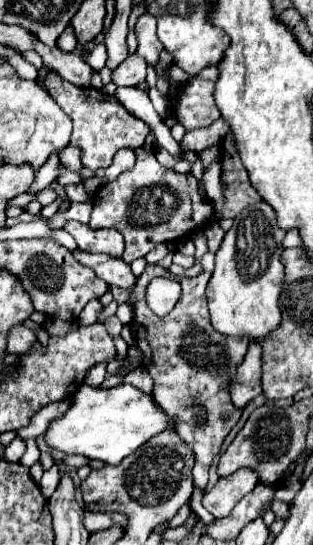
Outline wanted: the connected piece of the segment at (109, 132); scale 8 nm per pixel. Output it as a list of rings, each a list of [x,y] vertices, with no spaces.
[[[49,71],[47,77],[43,79],[43,87],[47,93],[57,101],[57,105],[71,117],[73,121],[73,135],[71,135],[71,145],[81,149],[81,163],[87,169],[105,169],[111,165],[113,155],[127,147],[127,149],[137,149],[143,145],[149,127],[145,121],[137,119],[131,115],[115,95],[107,95],[99,89],[93,87],[77,87],[65,79],[61,79],[57,73]]]

